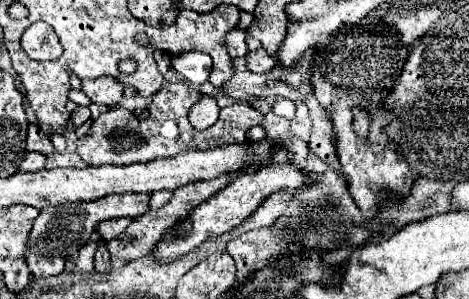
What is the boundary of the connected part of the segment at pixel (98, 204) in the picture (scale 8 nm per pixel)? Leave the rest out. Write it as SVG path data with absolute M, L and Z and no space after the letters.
M119 194L119 196L105 196L99 200L83 202L83 204L63 204L59 208L45 208L37 216L29 244L27 244L27 266L31 268L35 278L47 278L61 274L65 268L65 260L69 256L77 256L79 248L89 242L91 234L95 232L97 224L103 220L115 218L135 218L149 210L149 194Z

